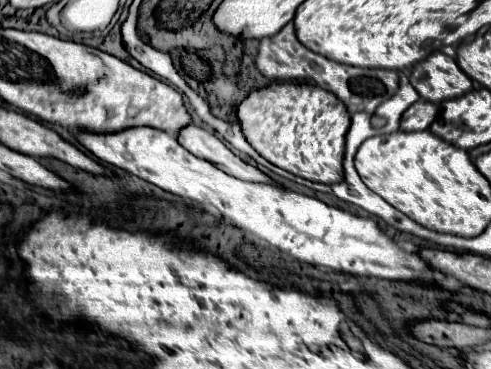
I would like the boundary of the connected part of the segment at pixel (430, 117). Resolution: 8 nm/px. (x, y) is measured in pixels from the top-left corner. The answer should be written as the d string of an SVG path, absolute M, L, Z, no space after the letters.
M420 99L414 103L406 115L402 115L402 131L422 131L428 129L438 115L438 105Z

